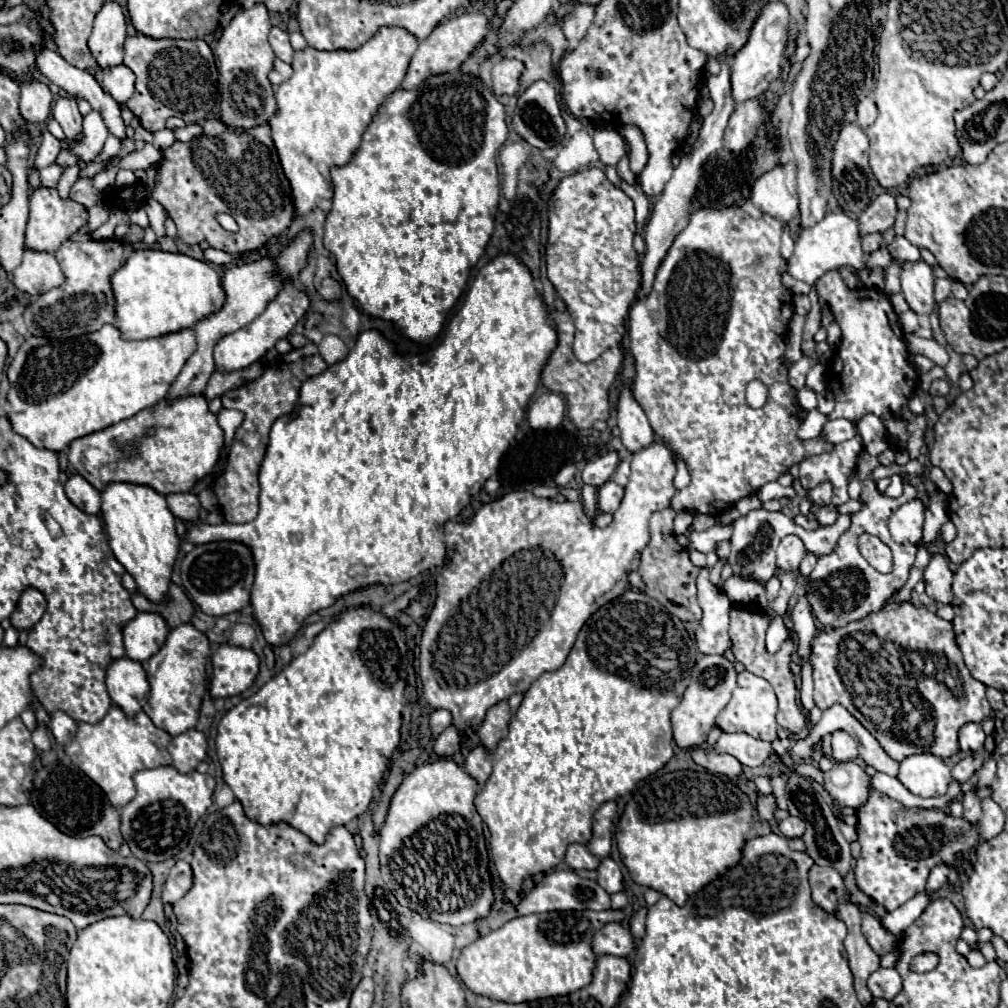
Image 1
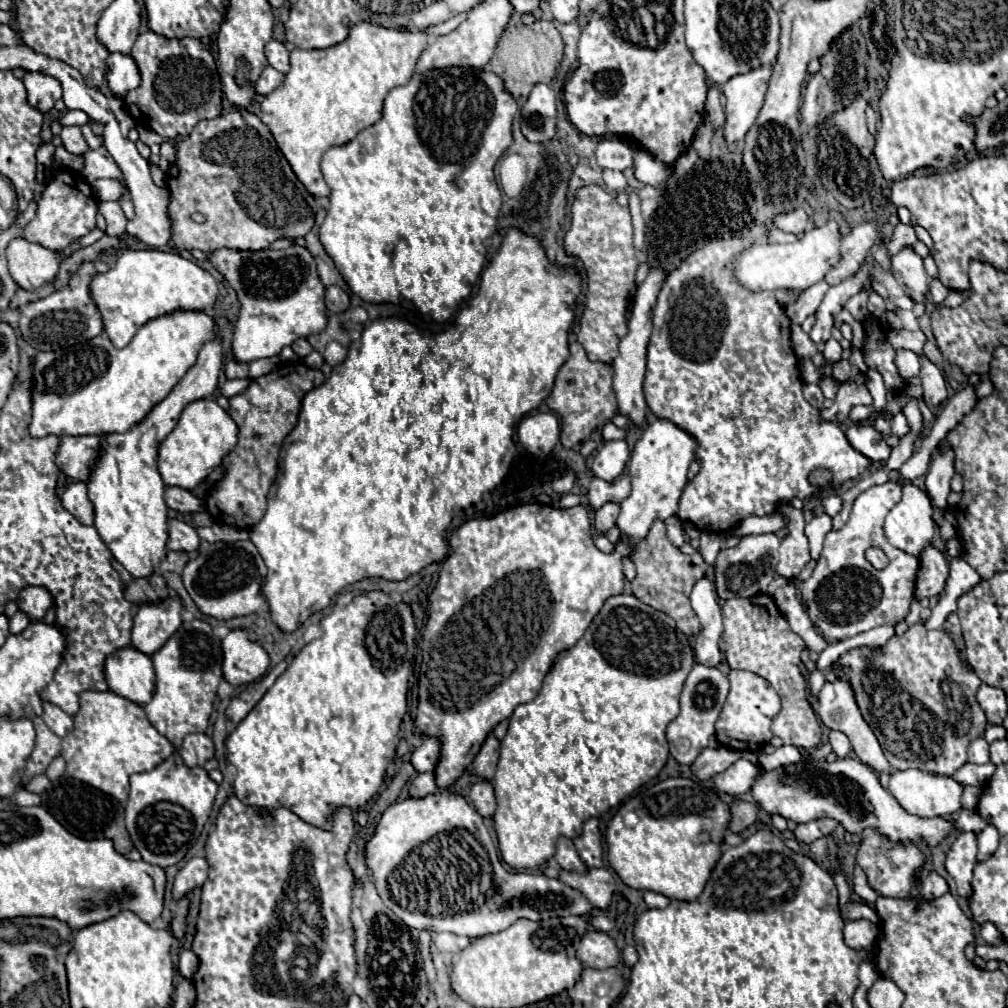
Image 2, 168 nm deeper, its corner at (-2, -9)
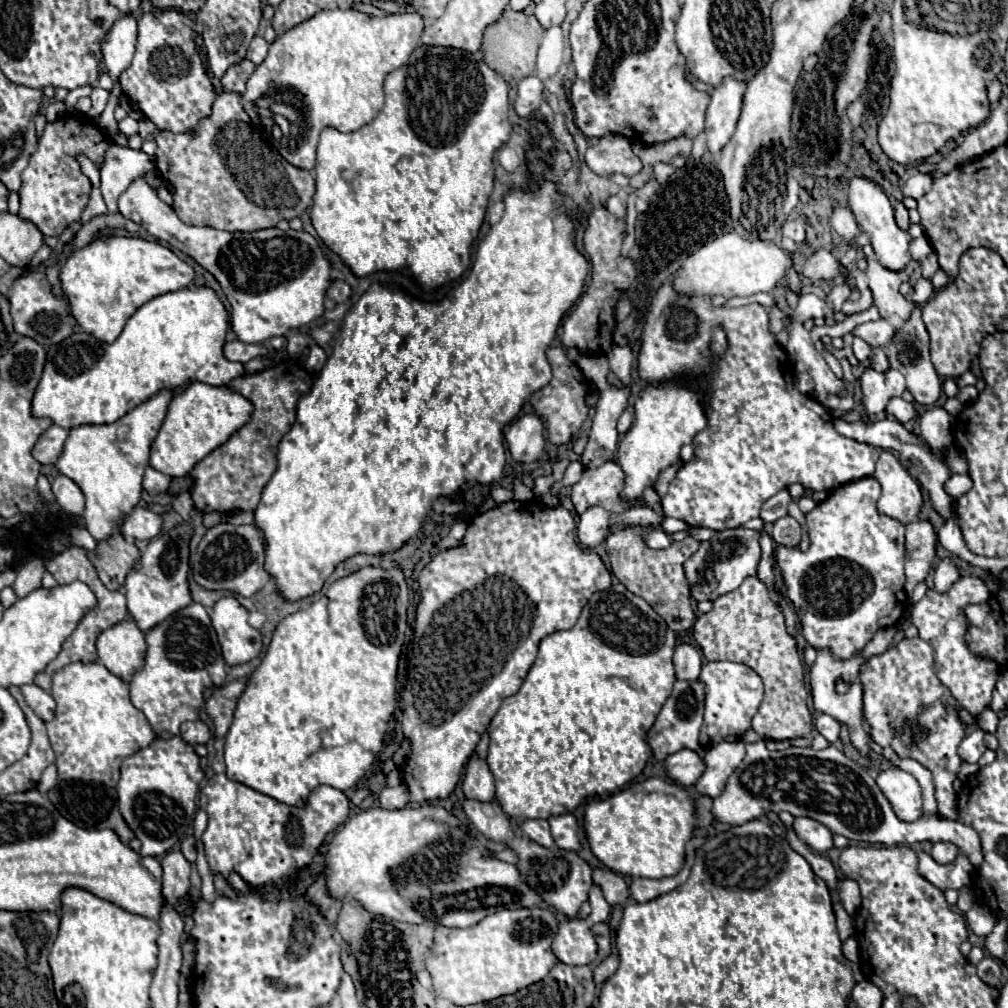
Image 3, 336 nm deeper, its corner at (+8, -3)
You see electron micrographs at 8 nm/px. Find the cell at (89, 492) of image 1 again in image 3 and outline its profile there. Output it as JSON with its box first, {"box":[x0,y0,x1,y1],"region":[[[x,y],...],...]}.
{"box":[52,474,84,516],"region":[[[58,474],[54,478],[54,482],[52,482],[52,492],[56,496],[58,506],[64,512],[74,514],[74,516],[78,516],[78,514],[84,512],[84,494],[82,494],[80,486],[74,480]]]}

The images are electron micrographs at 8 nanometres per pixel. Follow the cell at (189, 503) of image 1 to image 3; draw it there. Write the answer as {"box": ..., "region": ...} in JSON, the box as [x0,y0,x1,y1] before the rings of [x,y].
{"box":[142,466,170,496],"region":[[[146,466],[144,470],[144,480],[142,480],[142,486],[144,490],[150,494],[150,496],[156,496],[156,494],[162,494],[168,490],[170,486],[170,478],[150,466]]]}

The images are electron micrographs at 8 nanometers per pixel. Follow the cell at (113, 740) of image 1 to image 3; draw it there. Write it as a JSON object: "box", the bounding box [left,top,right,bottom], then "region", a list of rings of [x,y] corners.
{"box":[46,662,156,786],"region":[[[74,662],[60,668],[52,674],[50,694],[56,700],[56,712],[54,720],[46,722],[46,730],[62,780],[116,786],[122,760],[150,746],[156,738],[146,716],[130,702],[128,682],[112,674],[100,662]]]}

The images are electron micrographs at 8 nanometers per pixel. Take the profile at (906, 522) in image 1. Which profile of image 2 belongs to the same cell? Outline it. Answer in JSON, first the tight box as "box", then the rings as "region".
{"box":[884,484,934,558],"region":[[[902,484],[902,500],[888,512],[884,534],[892,546],[920,558],[934,534],[928,494],[912,484]]]}

